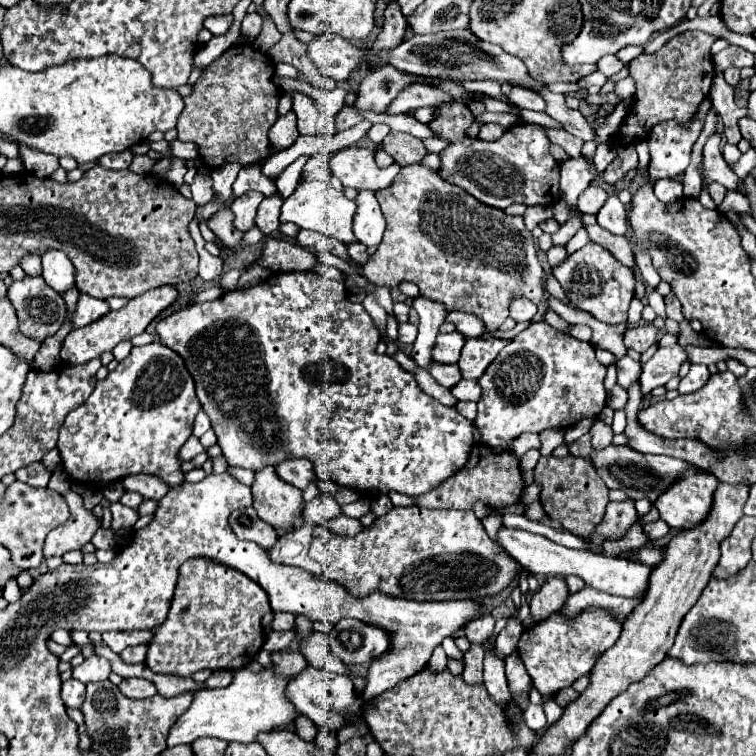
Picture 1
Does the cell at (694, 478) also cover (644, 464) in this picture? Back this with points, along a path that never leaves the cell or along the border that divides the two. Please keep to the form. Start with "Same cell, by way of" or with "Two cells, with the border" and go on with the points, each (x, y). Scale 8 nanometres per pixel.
Two cells, with the border (654, 505), (655, 501), (675, 481), (680, 481), (685, 476), (690, 466)

